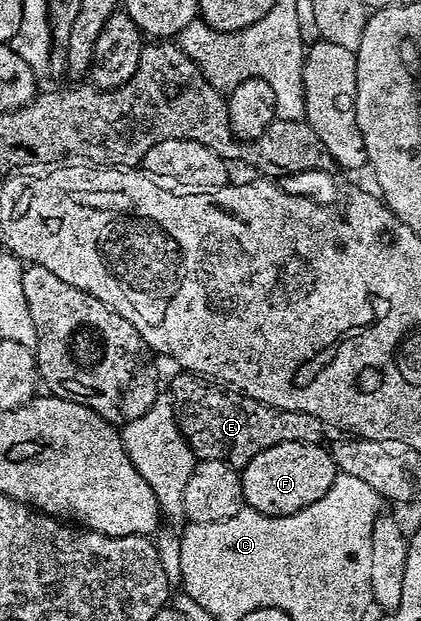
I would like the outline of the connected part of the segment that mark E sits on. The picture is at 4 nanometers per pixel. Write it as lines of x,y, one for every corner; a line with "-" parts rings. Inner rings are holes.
180,371
177,374
170,394
172,409
176,413
180,434
201,461
221,461
240,471
250,459
254,459
254,455
258,455
258,451
266,451
266,447
278,443
318,445
325,440
326,426
314,415
274,409
194,373

